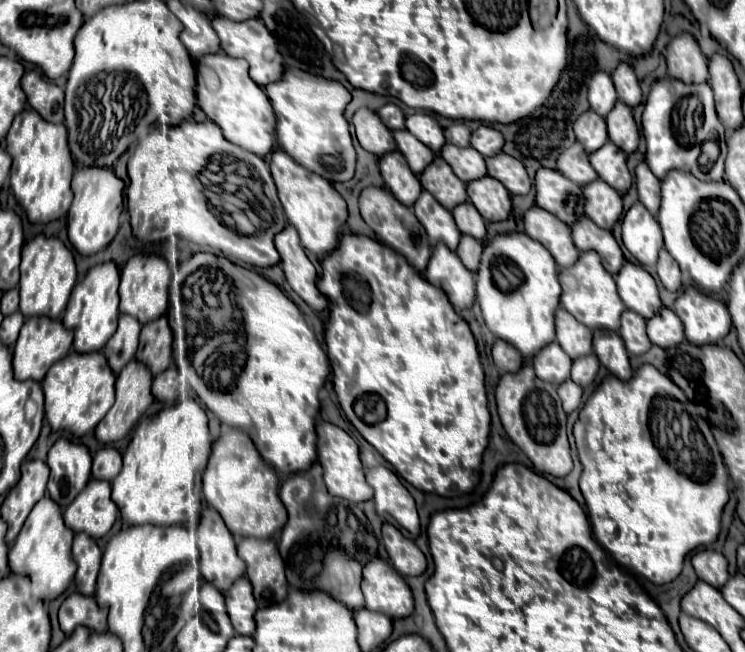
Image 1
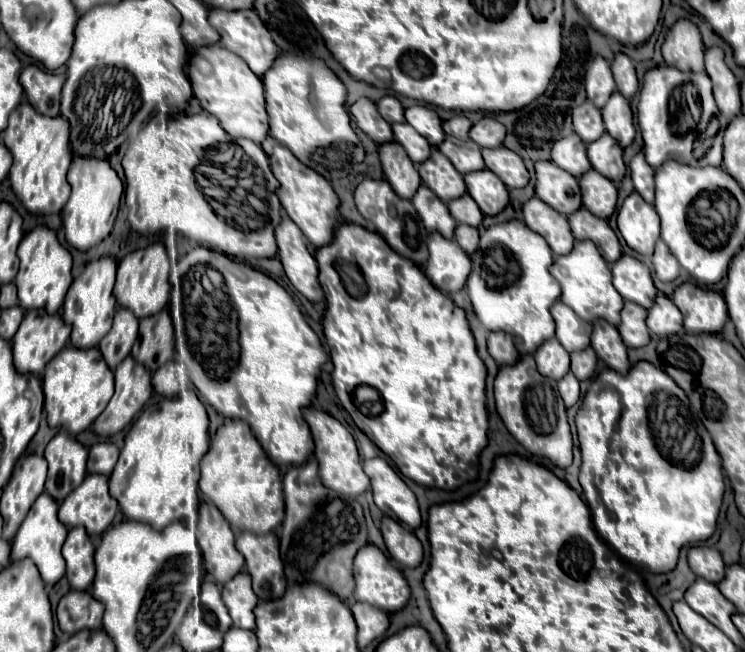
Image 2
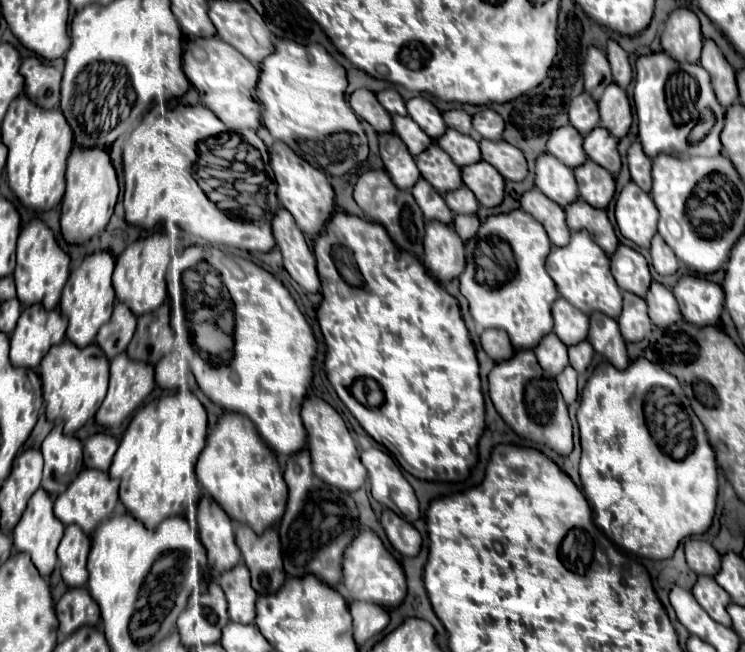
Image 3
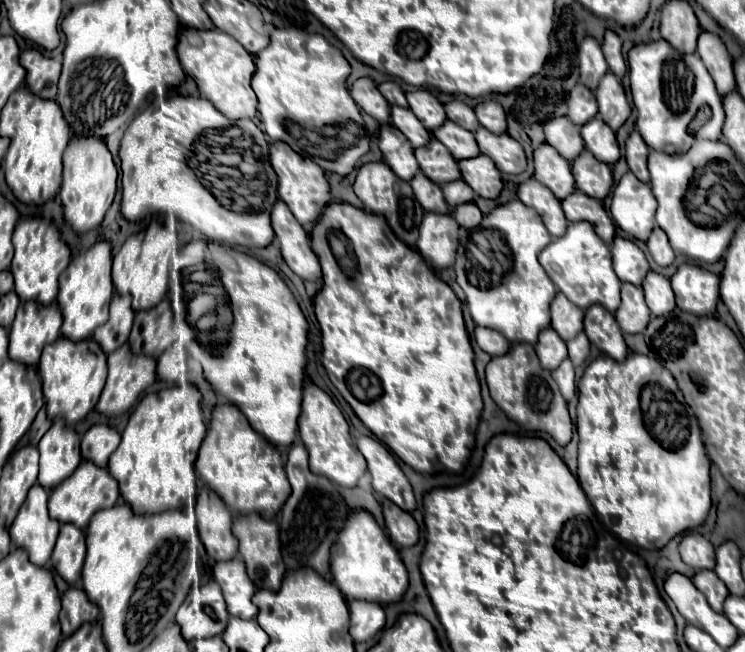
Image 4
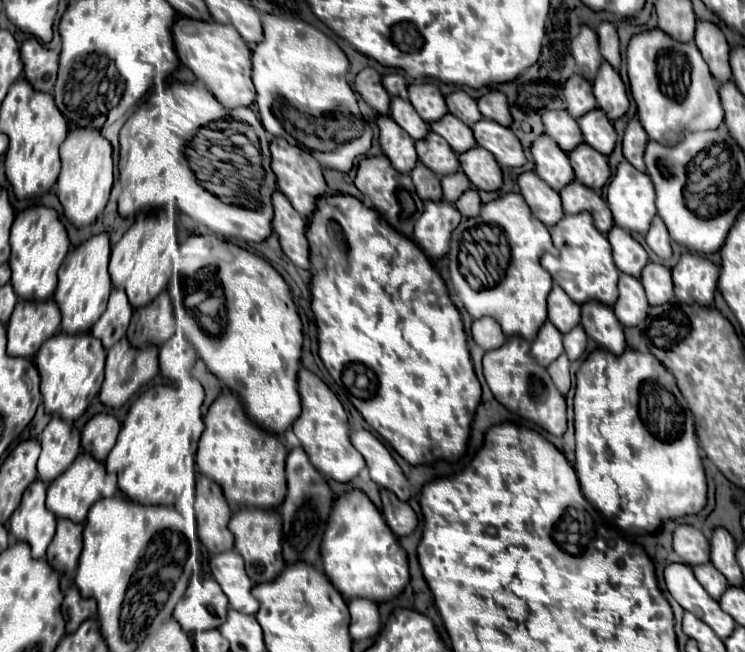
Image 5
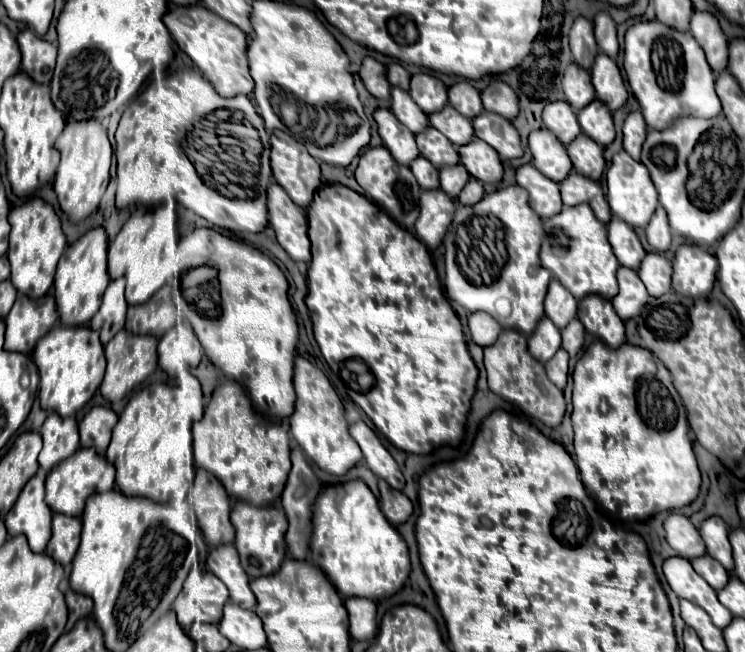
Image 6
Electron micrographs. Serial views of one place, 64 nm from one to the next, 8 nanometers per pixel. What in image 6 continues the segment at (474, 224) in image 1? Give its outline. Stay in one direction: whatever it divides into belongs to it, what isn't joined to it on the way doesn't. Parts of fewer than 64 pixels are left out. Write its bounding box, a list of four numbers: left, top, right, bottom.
[440,162,470,198]

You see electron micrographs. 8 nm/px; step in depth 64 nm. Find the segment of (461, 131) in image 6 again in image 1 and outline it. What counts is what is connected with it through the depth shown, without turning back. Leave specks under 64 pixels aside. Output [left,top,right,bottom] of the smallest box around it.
[440,142,486,182]

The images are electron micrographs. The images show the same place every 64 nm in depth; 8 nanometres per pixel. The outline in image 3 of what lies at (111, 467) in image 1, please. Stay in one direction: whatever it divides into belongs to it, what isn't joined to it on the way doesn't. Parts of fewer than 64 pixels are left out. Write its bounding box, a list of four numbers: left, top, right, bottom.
[84,432,118,472]

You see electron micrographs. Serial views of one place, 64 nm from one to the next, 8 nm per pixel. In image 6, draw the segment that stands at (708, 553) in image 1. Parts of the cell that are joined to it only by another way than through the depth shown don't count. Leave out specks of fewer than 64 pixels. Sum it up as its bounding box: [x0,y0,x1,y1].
[664,514,706,558]

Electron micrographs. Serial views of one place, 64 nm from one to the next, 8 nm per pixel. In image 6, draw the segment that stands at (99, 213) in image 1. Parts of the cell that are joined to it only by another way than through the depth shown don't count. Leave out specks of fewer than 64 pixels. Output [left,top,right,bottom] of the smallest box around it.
[54,120,112,222]

